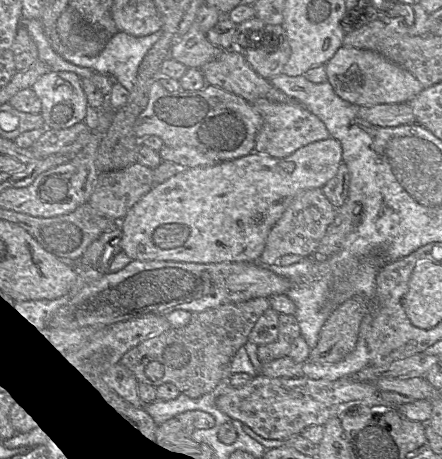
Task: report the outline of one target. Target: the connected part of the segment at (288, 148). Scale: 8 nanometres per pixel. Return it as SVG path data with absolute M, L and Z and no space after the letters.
M259 99L251 104L262 117L262 126L255 140L254 152L284 158L306 145L330 138L325 124L298 102L278 103Z

